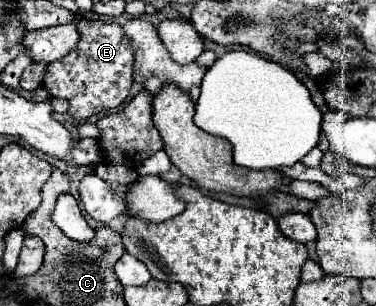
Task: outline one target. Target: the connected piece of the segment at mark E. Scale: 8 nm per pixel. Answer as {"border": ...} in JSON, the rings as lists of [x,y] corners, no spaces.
{"border":[[[84,20],[78,24],[78,30],[82,36],[78,48],[72,50],[72,54],[50,64],[44,86],[52,96],[66,98],[70,102],[68,114],[74,118],[90,118],[94,114],[114,110],[126,100],[132,86],[132,48],[122,36],[118,24]]]}

